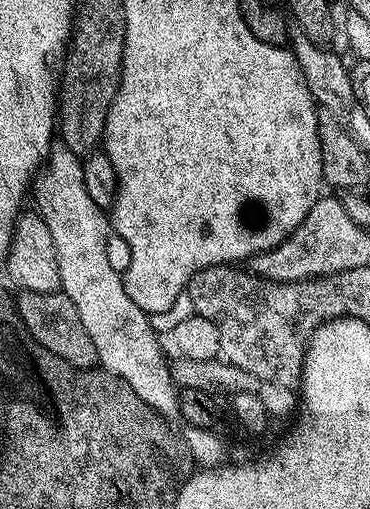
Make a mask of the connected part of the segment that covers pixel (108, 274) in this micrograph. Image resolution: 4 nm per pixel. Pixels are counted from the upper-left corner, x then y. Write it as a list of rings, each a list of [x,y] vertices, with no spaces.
[[[63,143],[53,144],[48,150],[47,158],[39,170],[34,181],[34,197],[38,216],[44,220],[46,227],[50,227],[50,239],[54,239],[54,251],[58,255],[58,275],[60,276],[60,289],[68,296],[70,303],[78,311],[78,319],[82,319],[82,327],[86,335],[96,348],[99,364],[109,373],[122,379],[134,391],[142,403],[146,403],[152,410],[161,414],[175,414],[180,408],[178,386],[172,377],[172,365],[164,358],[164,349],[152,330],[149,314],[143,313],[126,295],[124,279],[119,268],[112,266],[112,257],[108,254],[108,233],[110,237],[110,217],[90,194],[86,192],[86,182],[82,179],[82,161],[74,155]]]

